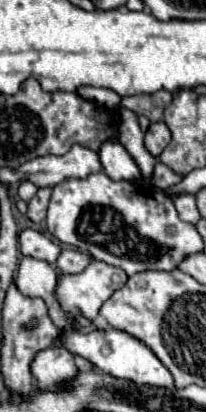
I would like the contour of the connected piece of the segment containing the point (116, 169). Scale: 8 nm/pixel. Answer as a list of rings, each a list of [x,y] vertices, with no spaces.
[[[119,140],[103,142],[99,158],[105,174],[113,180],[133,180],[133,176],[141,176],[141,170],[137,168],[131,154],[125,150],[125,146],[121,146]]]

